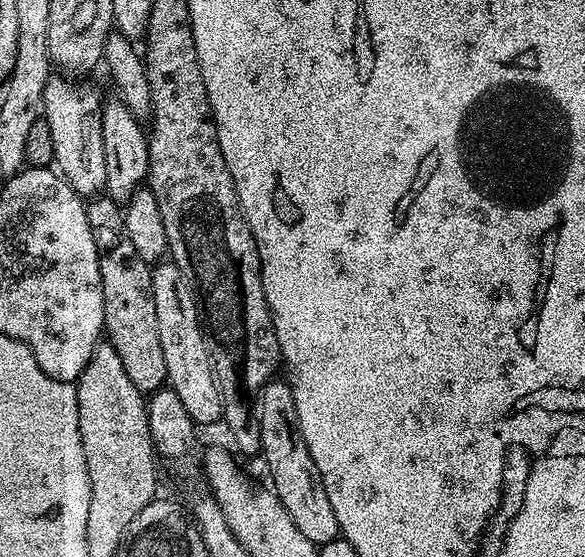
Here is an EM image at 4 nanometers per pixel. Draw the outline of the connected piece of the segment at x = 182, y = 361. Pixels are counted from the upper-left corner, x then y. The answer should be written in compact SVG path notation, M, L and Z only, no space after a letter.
M162 261L152 268L153 272L153 296L155 297L155 317L159 317L159 345L163 345L163 361L167 361L167 383L173 388L173 391L179 397L179 401L183 401L183 409L187 409L187 417L193 419L194 424L202 425L201 423L217 423L222 422L223 416L221 413L221 390L217 387L217 378L213 376L213 362L209 359L209 350L205 344L205 332L201 329L201 317L197 306L197 297L193 293L190 280L185 278L177 264L172 261Z

